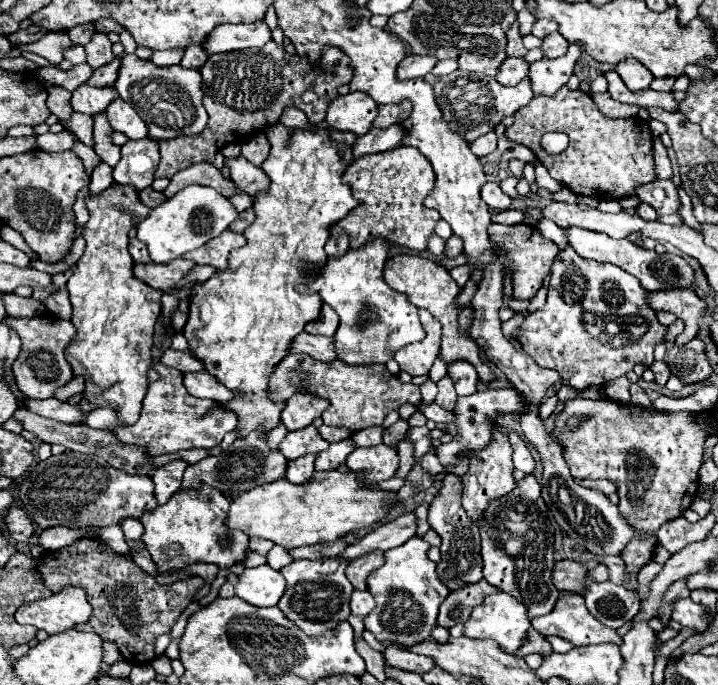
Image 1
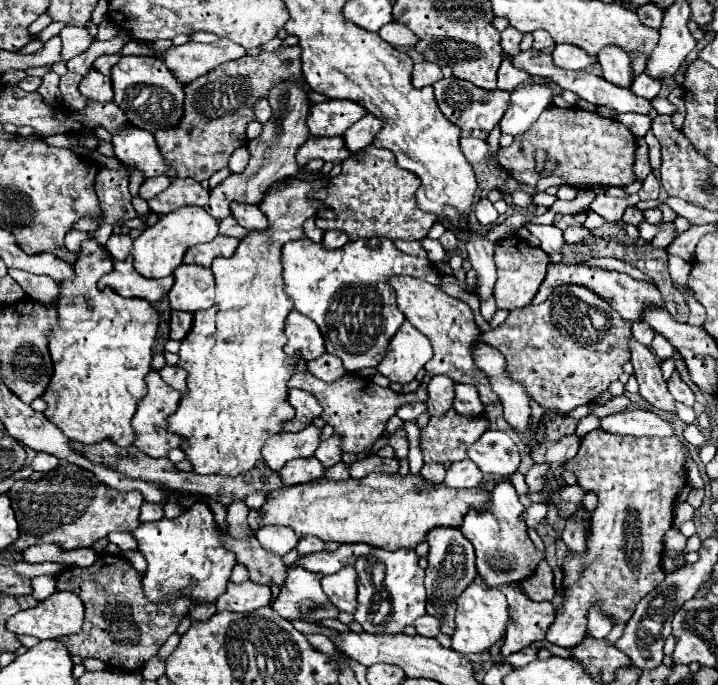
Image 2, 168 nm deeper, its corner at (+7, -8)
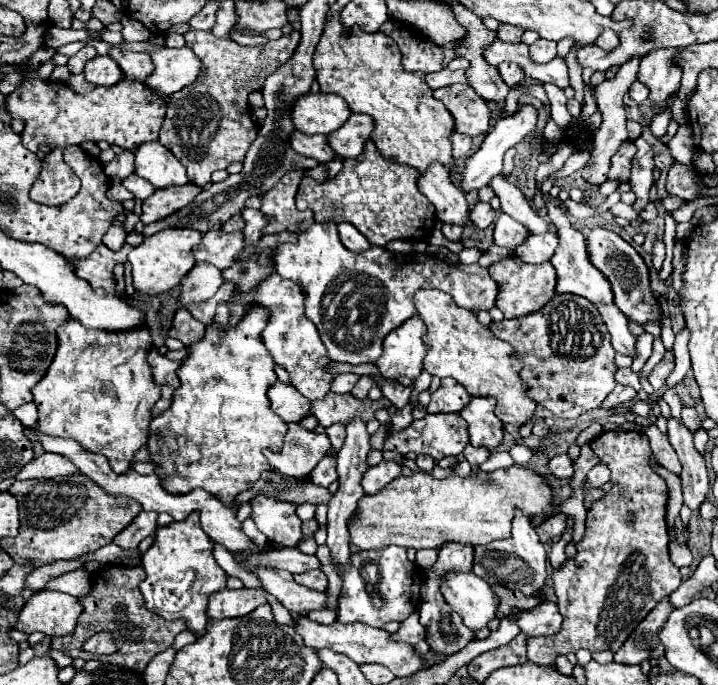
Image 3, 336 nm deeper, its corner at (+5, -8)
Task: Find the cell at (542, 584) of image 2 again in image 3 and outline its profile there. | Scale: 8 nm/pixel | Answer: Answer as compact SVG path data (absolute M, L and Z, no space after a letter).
M492 586L494 588L494 594L498 596L498 618L506 618L510 616L510 612L514 612L514 608L520 608L520 610L530 610L534 606L538 606L538 594L536 596L530 596L526 598L522 592L512 592L504 586Z

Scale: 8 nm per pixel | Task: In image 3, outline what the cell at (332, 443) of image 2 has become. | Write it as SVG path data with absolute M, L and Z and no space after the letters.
M334 424L334 426L328 426L326 430L326 436L330 438L334 450L338 452L338 448L342 448L342 440L346 438L346 430L344 430L344 424Z

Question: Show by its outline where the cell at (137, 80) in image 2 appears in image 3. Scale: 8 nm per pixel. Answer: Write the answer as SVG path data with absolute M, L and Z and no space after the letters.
M110 48L108 56L112 56L120 64L126 78L134 78L134 80L144 82L150 76L150 72L154 70L150 56L142 54L142 52L128 52L128 50L120 50L120 48Z

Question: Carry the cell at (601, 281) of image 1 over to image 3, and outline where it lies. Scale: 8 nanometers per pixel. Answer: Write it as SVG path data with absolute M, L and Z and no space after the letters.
M554 296L542 310L522 318L492 322L490 330L496 338L512 344L524 362L520 378L530 386L528 394L558 418L576 418L598 408L616 386L616 352L610 344L610 334L594 304L582 296Z

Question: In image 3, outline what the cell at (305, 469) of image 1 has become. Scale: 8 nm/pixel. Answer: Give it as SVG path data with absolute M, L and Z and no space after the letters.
M324 456L318 466L312 470L310 474L310 480L318 486L324 486L328 488L334 480L338 480L338 474L336 474L336 458L330 458L330 456Z

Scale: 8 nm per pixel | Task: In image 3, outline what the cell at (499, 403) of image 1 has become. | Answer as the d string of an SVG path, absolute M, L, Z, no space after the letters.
M426 414L422 420L414 420L410 428L404 428L402 432L388 430L382 450L394 450L400 454L430 454L432 458L442 460L446 456L458 456L468 442L470 438L466 432L466 422L460 418L460 414Z

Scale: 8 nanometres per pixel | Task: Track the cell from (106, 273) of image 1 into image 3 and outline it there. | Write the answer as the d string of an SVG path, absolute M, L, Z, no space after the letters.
M70 318L58 328L58 352L50 364L46 376L32 388L34 404L38 408L36 430L48 436L74 438L84 450L102 454L108 458L110 468L116 474L130 470L134 454L148 442L152 408L160 400L160 386L154 384L150 366L146 362L148 348L152 346L150 330L130 330L130 332L100 332L88 330L78 320Z

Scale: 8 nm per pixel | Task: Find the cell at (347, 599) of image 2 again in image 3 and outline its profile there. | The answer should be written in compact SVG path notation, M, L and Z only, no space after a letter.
M350 420L350 424L346 426L346 442L344 446L340 448L338 452L338 482L340 482L340 488L338 492L334 494L334 498L330 500L328 504L328 546L332 550L332 556L334 556L334 564L336 564L336 570L340 572L340 566L342 564L348 564L350 562L350 534L348 534L348 518L352 516L352 512L356 510L356 504L358 500L364 496L364 490L362 490L362 476L364 472L368 470L368 464L366 464L366 454L370 450L370 434L366 432L366 422L364 420Z

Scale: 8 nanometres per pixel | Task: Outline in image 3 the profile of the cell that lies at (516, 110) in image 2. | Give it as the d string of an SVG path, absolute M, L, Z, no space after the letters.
M524 104L524 106L520 106L520 108L516 110L516 114L508 116L508 118L504 118L504 120L498 120L498 122L492 126L492 130L486 134L484 142L480 144L480 148L478 148L472 156L466 158L466 166L464 166L464 170L462 170L462 182L460 182L462 190L464 190L464 192L480 190L482 186L486 186L486 184L492 180L492 176L500 174L500 172L502 172L502 158L504 158L506 150L512 148L512 146L516 146L518 142L522 142L524 136L534 130L534 126L536 126L536 108L530 106L530 104Z

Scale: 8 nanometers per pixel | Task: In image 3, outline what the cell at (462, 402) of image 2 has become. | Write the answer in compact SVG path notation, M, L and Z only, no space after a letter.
M474 396L466 408L462 408L460 416L468 422L470 430L470 444L484 446L492 452L500 446L504 438L504 424L494 414L496 400Z

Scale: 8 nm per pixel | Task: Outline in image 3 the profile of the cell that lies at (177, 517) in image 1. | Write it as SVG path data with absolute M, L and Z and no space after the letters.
M190 514L182 522L172 522L166 528L158 528L152 548L142 556L146 580L140 582L140 592L146 608L164 620L182 618L186 622L186 630L194 632L198 638L202 636L208 620L208 596L226 588L226 572L216 564L212 546L212 540L198 524L198 514Z

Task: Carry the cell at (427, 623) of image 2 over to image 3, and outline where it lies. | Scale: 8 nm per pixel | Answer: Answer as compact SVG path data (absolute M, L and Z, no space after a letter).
M410 614L398 628L398 632L392 634L394 640L398 642L406 642L406 644L418 644L418 640L424 638L424 626L418 622L418 614Z

